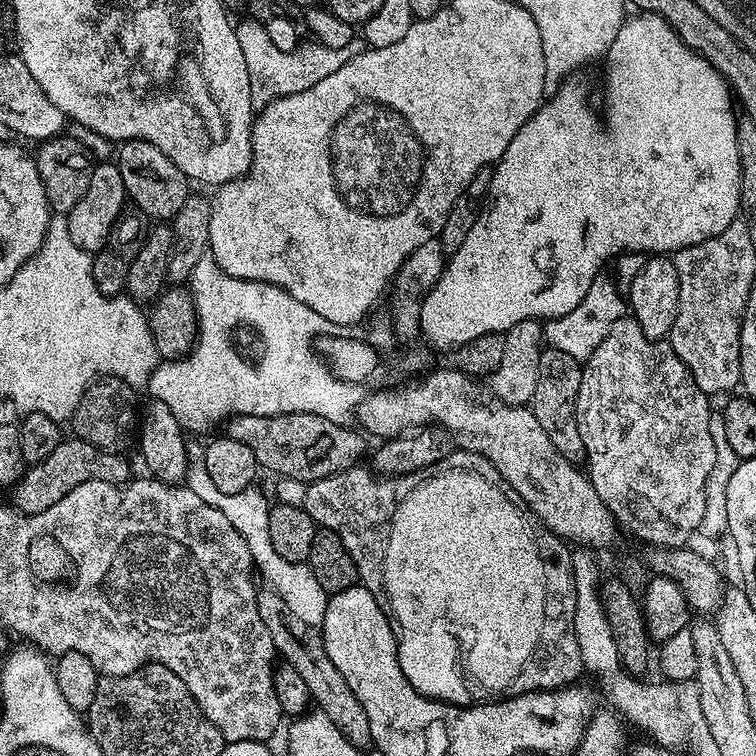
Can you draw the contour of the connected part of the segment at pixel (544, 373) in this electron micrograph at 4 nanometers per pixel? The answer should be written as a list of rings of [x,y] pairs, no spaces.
[[[545,347],[541,351],[538,362],[538,383],[534,385],[530,409],[563,458],[573,462],[584,460],[582,434],[578,434],[576,421],[576,399],[581,382],[581,361],[570,358],[570,354],[562,354],[562,350],[557,348]]]

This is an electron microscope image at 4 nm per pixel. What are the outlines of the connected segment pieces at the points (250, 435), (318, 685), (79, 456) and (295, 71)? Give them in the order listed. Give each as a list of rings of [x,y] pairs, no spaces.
[[[295,412],[294,414],[278,414],[277,416],[259,416],[258,414],[246,414],[234,416],[227,421],[226,434],[234,438],[234,442],[242,442],[256,459],[261,469],[269,468],[288,480],[327,480],[330,476],[338,476],[347,473],[360,460],[364,452],[364,440],[355,432],[355,427],[335,424],[330,418],[318,418],[318,414],[306,414]]]
[[[261,587],[257,591],[256,601],[258,602],[258,614],[262,618],[266,630],[270,630],[272,645],[276,648],[279,659],[283,663],[292,664],[294,670],[298,670],[298,675],[304,679],[307,688],[310,690],[313,705],[319,711],[324,712],[326,718],[330,718],[330,722],[334,722],[334,726],[338,726],[338,730],[342,730],[344,737],[353,746],[367,749],[372,744],[372,735],[370,734],[370,722],[366,722],[366,710],[362,710],[362,702],[358,702],[358,698],[354,698],[354,690],[350,690],[350,685],[346,683],[346,678],[342,678],[342,673],[338,670],[338,666],[334,666],[334,662],[330,662],[330,654],[326,654],[326,646],[324,645],[321,629],[310,626],[306,622],[301,622],[286,607],[286,601],[282,598],[282,594],[278,594],[272,588]]]
[[[77,436],[61,439],[53,453],[42,463],[31,465],[13,485],[10,495],[13,507],[24,515],[32,515],[48,510],[55,503],[70,494],[74,487],[91,479],[110,482],[111,484],[127,483],[131,479],[130,466],[119,453],[98,451],[92,444]]]
[[[244,18],[241,24],[235,25],[238,46],[242,46],[242,54],[246,54],[246,70],[250,70],[250,90],[252,91],[252,103],[256,106],[263,106],[277,100],[279,96],[289,96],[298,94],[314,82],[322,82],[322,78],[334,74],[338,66],[350,62],[354,52],[352,48],[334,50],[315,42],[307,42],[301,48],[296,48],[291,52],[288,48],[279,48],[272,41],[272,36],[267,32],[265,25],[261,21],[251,18]]]

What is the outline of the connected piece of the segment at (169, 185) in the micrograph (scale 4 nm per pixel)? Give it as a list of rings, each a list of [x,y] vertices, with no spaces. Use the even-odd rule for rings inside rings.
[[[125,140],[119,145],[114,162],[122,174],[127,199],[131,203],[133,200],[146,215],[153,216],[156,222],[168,222],[182,210],[182,202],[190,195],[190,181],[158,146],[145,140]]]

